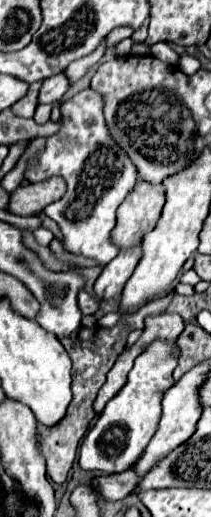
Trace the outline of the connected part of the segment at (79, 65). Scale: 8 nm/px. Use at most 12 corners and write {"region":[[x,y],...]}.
{"region":[[101,44],[93,54],[71,62],[65,70],[69,80],[75,82],[85,76],[105,52]]}

